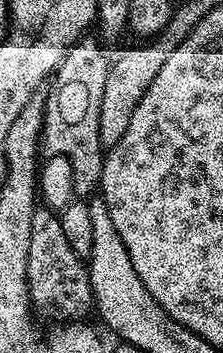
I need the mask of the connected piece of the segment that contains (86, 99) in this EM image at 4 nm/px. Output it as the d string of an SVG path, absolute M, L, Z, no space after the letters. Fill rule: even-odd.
M83 37L70 48L48 83L46 112L42 126L41 154L68 157L74 174L74 194L90 197L101 184L106 156L100 141L100 100L104 97L104 77L108 77L111 56L97 38Z

